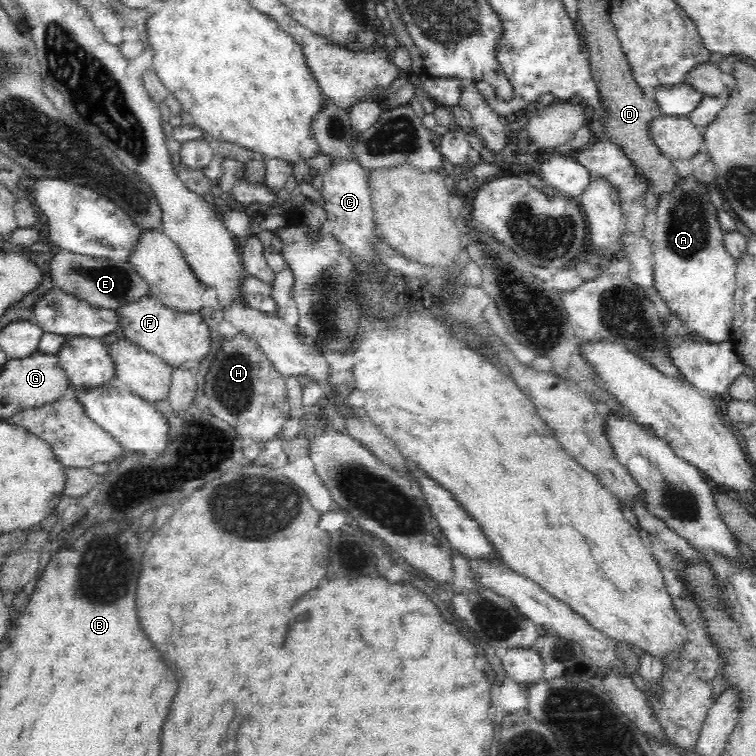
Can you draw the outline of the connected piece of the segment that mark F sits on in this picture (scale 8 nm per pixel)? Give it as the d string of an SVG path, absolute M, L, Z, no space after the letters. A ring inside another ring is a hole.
M150 294L134 304L116 308L116 313L122 319L123 338L160 357L173 371L197 372L206 362L206 356L212 352L210 328L198 312L184 314L175 308L168 308L168 305Z

